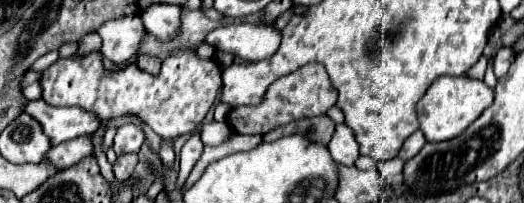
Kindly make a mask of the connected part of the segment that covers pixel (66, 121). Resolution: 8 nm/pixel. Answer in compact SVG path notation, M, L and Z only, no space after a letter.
M44 99L28 101L24 111L42 125L50 145L60 145L74 137L92 135L100 127L100 121L92 113L80 107L52 107Z

